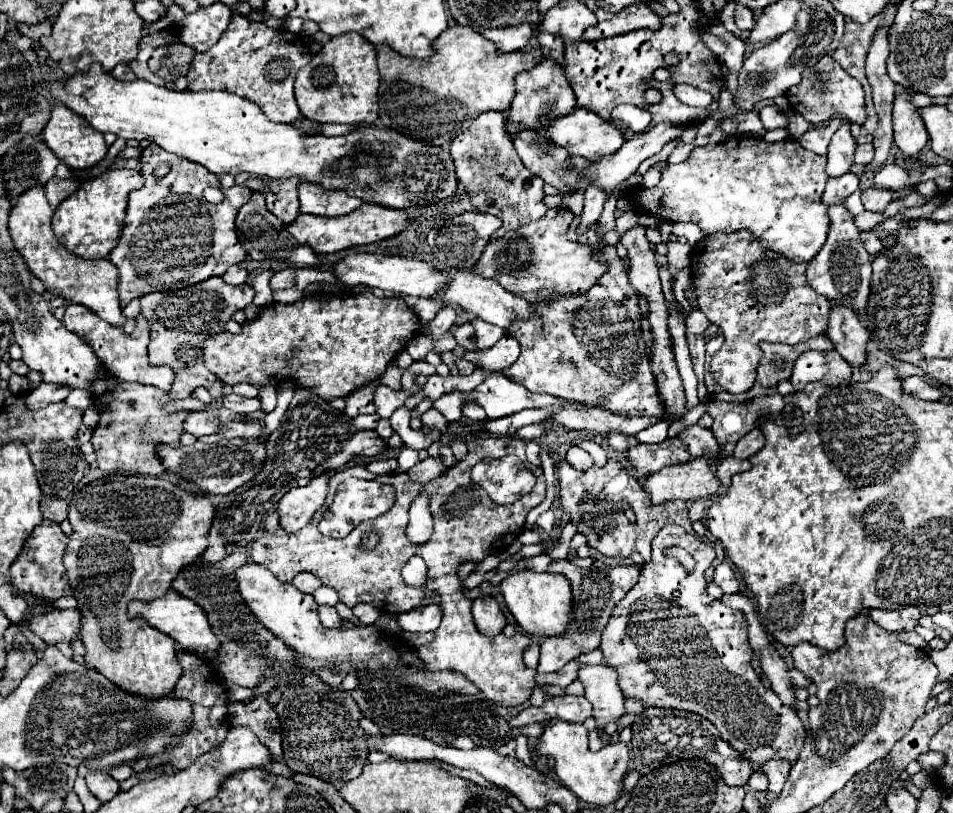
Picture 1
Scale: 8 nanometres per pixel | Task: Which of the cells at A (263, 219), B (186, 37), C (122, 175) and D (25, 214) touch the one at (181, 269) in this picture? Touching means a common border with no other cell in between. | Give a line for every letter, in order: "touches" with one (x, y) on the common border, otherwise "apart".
A: touches (236, 228)
B: apart
C: touches (124, 219)
D: touches (118, 280)

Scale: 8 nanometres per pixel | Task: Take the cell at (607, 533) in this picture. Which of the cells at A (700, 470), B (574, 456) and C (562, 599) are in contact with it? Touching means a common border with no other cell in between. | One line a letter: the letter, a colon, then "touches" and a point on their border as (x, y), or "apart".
A: touches (654, 502)
B: touches (576, 468)
C: apart

